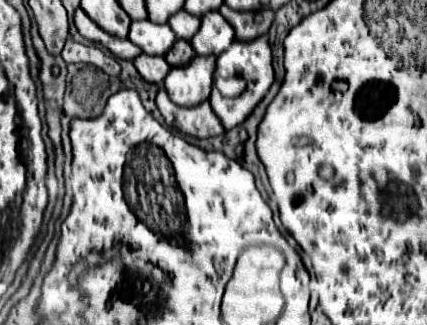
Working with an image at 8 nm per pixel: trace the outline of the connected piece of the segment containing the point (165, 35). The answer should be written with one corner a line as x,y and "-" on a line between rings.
138,20
130,24
128,38
142,48
144,54
164,56
164,50
170,50
176,42
176,36
168,24
154,24
150,20

